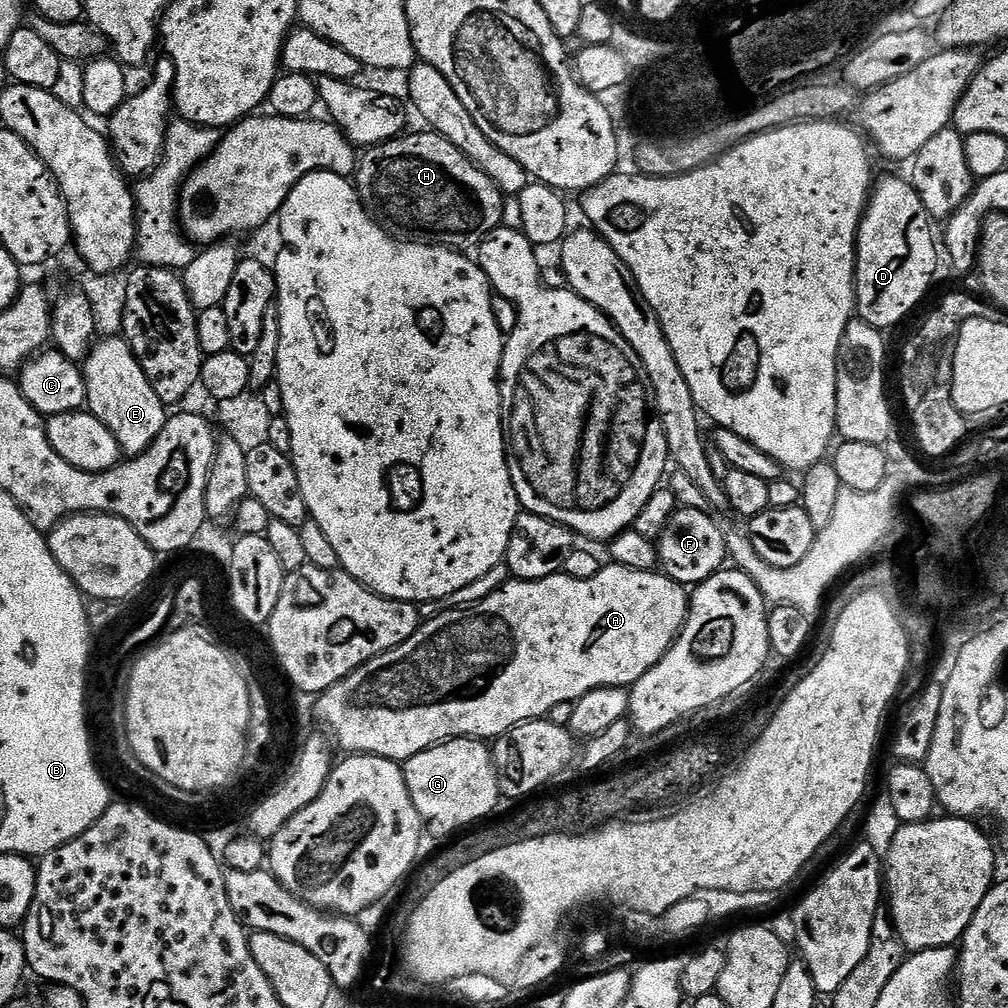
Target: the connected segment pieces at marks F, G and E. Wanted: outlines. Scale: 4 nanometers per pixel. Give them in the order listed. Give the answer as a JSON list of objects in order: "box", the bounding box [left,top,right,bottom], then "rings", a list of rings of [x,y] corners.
[{"box":[655,507,729,586],"rings":[[[677,507],[676,513],[670,518],[670,522],[666,522],[660,539],[655,541],[658,564],[665,576],[677,580],[679,584],[695,586],[706,582],[706,578],[710,578],[725,567],[729,557],[724,534],[720,529],[720,524],[717,521],[712,521],[710,517],[708,512],[702,510]]]},{"box":[402,739,502,837],"rings":[[[483,739],[445,740],[422,750],[422,754],[414,754],[414,758],[403,761],[402,767],[420,819],[440,836],[451,837],[469,826],[487,821],[502,801],[502,777],[496,770],[491,747]]]},{"box":[82,338,166,458],"rings":[[[123,338],[97,339],[92,344],[87,359],[83,361],[82,371],[88,395],[87,411],[91,412],[94,418],[98,418],[98,422],[102,422],[106,430],[110,430],[110,434],[114,434],[120,451],[125,457],[131,458],[143,454],[156,441],[158,434],[162,434],[166,419],[166,405],[158,398],[158,394],[154,394],[154,386],[150,386],[150,378],[146,378],[127,340]]]}]

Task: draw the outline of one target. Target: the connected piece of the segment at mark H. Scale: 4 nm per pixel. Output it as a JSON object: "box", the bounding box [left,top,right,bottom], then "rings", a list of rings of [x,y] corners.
{"box":[354,130,506,250],"rings":[[[431,130],[413,136],[401,134],[385,144],[375,145],[359,157],[354,173],[354,187],[369,216],[397,238],[439,244],[457,250],[475,249],[494,229],[501,227],[506,197],[487,174],[454,142]]]}

